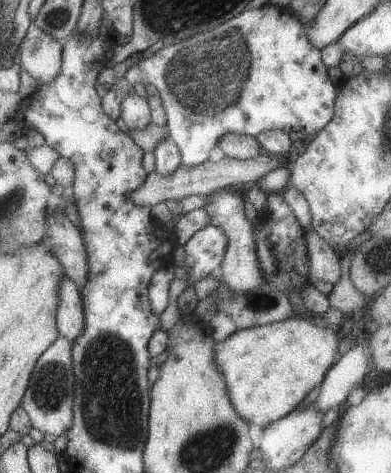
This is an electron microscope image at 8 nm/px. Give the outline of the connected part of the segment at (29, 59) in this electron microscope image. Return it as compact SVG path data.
M33 22L28 25L20 46L21 68L36 80L37 84L52 82L62 66L62 45L57 39L42 32Z

